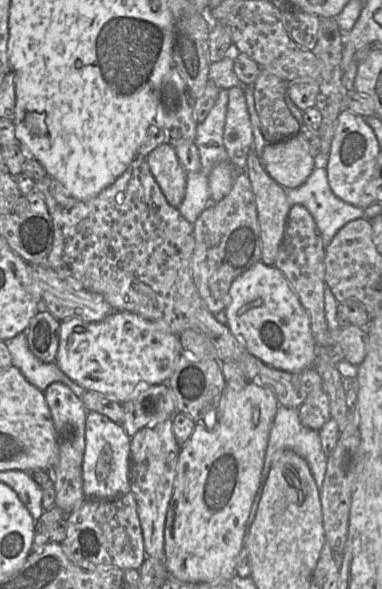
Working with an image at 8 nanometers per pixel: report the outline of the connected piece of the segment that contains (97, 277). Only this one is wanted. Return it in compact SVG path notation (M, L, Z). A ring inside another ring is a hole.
M136 157L113 184L88 200L72 197L64 186L51 176L34 181L34 191L43 196L53 223L53 243L46 264L61 277L75 279L86 290L102 295L117 312L133 312L148 320L165 324L176 335L186 329L202 333L212 343L217 361L237 363L250 381L273 392L279 406L297 409L313 391L322 389L322 380L314 367L288 372L265 364L252 355L241 339L237 338L226 324L218 322L209 311L191 274L195 248L194 226L180 214L178 208L167 202L145 157Z

